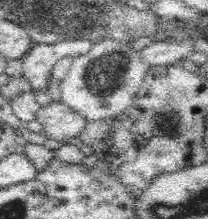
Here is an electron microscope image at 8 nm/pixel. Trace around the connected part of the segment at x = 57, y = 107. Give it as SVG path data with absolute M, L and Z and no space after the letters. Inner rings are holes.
M57 99L52 103L41 105L36 120L41 124L42 134L59 142L78 136L87 122L78 112L73 112Z

